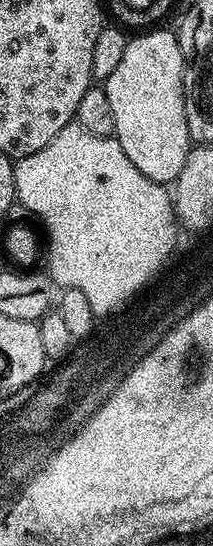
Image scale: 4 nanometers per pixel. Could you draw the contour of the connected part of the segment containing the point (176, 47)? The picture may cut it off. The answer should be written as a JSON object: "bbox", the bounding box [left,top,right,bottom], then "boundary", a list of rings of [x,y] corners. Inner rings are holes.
{"bbox":[103,27,191,183],"boundary":[[[163,27],[153,28],[138,32],[137,38],[134,36],[129,40],[119,67],[111,71],[103,88],[111,103],[111,115],[115,115],[113,132],[127,159],[131,159],[131,163],[135,163],[135,167],[139,167],[147,179],[172,183],[177,180],[179,171],[183,171],[183,163],[191,148],[185,114],[185,60],[178,34],[174,30],[172,33],[169,29],[159,29]]]}

